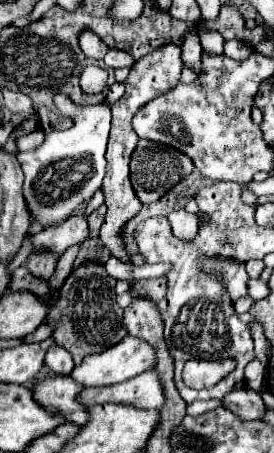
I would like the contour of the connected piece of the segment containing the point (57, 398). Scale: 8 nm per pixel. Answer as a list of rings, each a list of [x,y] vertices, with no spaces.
[[[50,376],[32,390],[36,390],[36,400],[40,400],[40,404],[62,410],[64,416],[68,416],[68,420],[74,424],[84,424],[90,418],[90,408],[78,404],[78,396],[84,386],[74,384],[74,380],[68,376]]]

